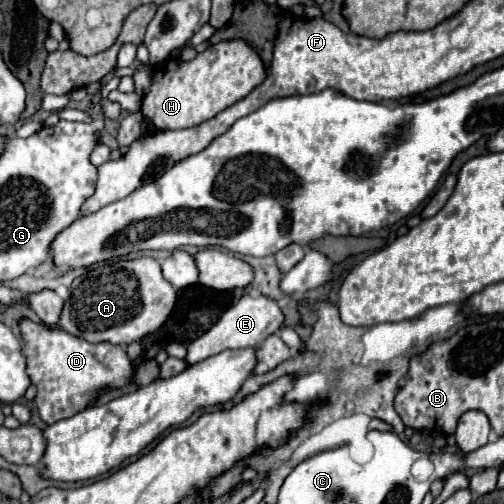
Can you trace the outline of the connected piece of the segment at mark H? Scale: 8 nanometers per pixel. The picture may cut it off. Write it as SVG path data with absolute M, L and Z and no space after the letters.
M235 38L209 46L189 62L169 58L163 64L155 66L151 76L153 84L149 94L143 98L141 112L159 130L177 130L211 120L227 106L243 100L265 80L267 70L255 48L249 42Z

